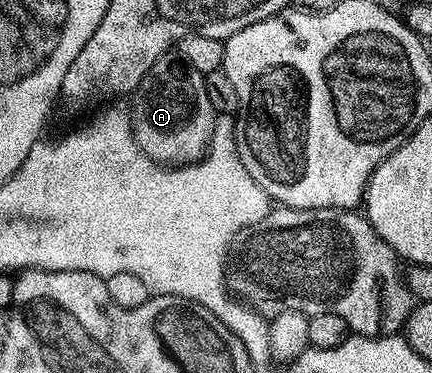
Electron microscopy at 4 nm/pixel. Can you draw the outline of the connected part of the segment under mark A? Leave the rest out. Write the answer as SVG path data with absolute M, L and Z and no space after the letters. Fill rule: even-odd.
M172 53L164 54L147 72L135 93L132 95L133 135L139 148L152 162L162 166L190 166L204 158L217 113L211 108L207 97L205 75L195 72L186 62Z

